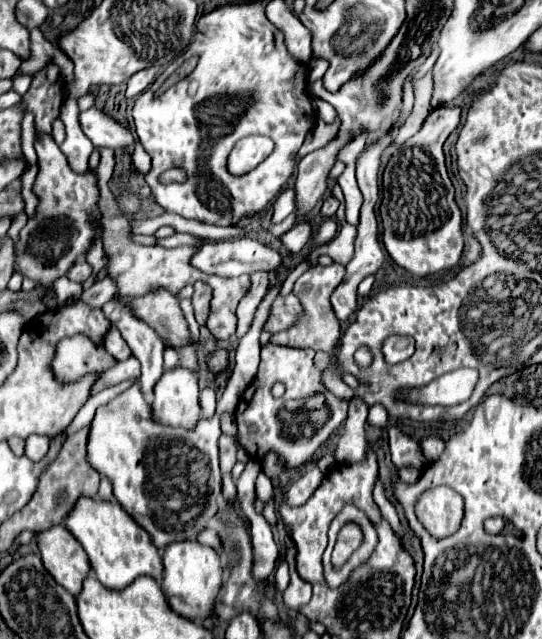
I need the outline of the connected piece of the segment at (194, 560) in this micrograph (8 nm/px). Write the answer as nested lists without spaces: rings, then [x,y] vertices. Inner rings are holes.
[[[173,542],[163,552],[163,582],[161,590],[169,602],[169,606],[189,620],[205,620],[215,614],[215,604],[223,586],[223,568],[219,562],[219,554],[197,542]]]

